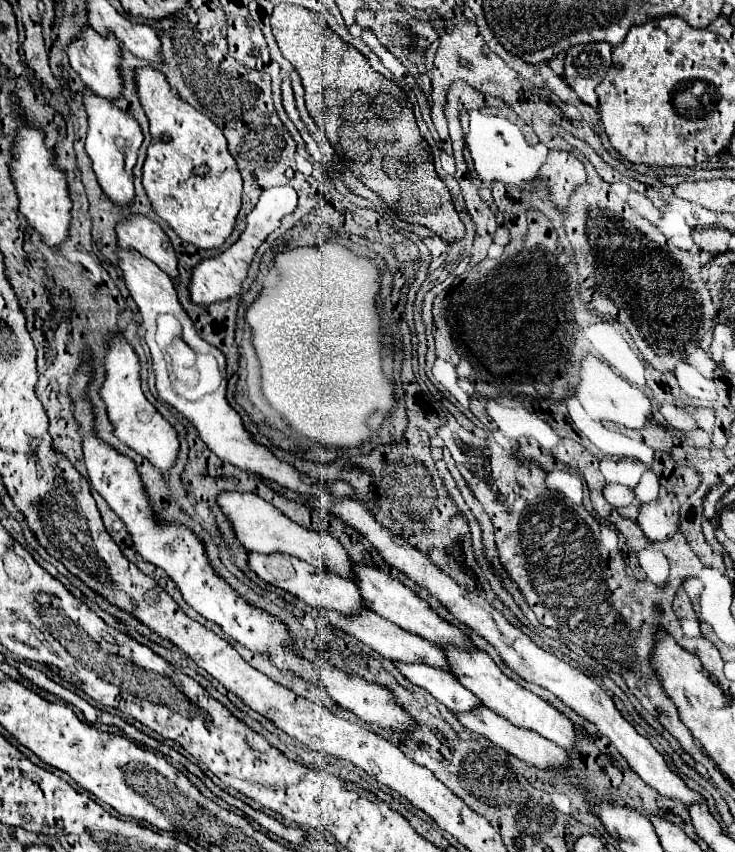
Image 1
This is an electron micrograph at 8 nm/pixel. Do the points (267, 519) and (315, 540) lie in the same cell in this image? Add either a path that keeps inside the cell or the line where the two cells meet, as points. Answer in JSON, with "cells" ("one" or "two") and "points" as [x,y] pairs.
{"cells":"one","points":[[291,538]]}

